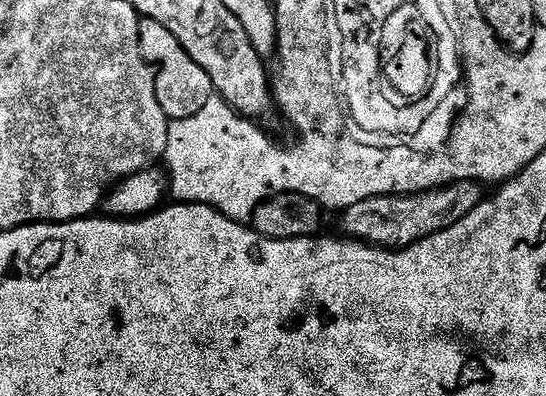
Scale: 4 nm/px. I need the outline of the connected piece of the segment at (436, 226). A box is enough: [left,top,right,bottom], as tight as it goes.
[340,181,483,249]

